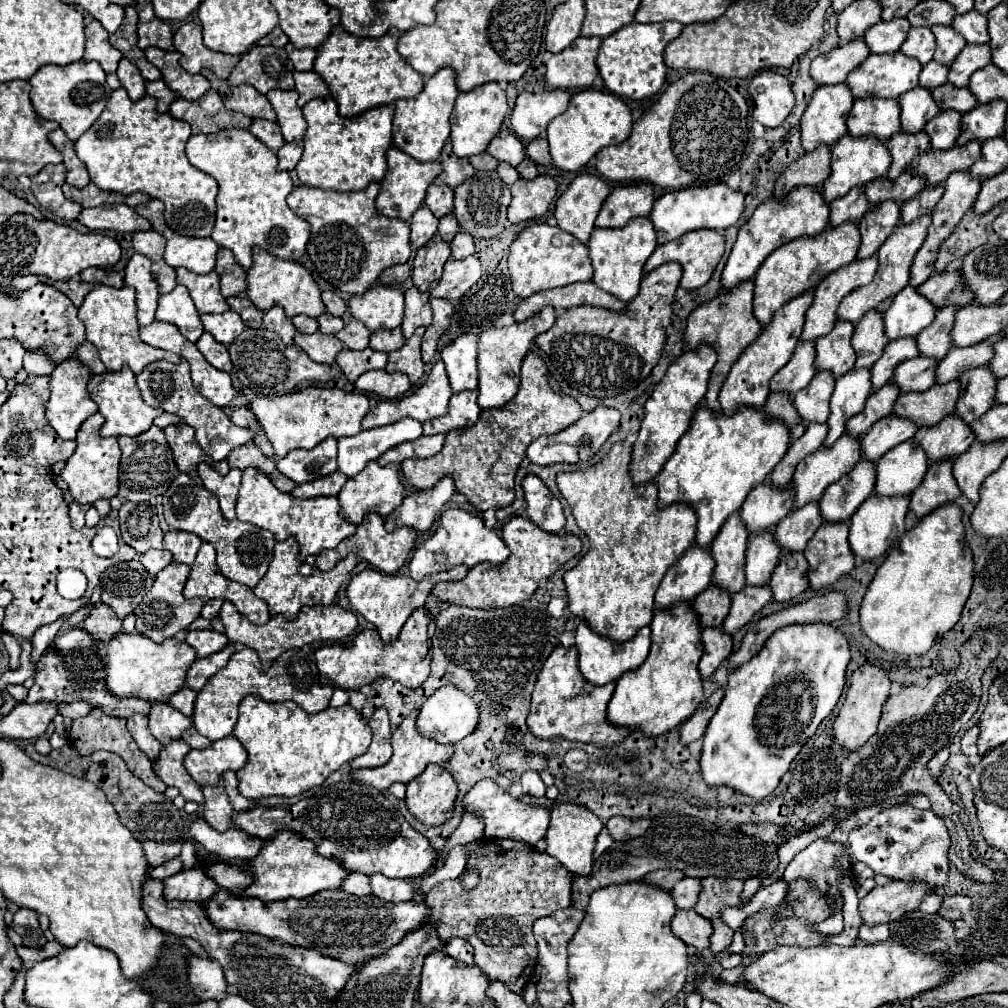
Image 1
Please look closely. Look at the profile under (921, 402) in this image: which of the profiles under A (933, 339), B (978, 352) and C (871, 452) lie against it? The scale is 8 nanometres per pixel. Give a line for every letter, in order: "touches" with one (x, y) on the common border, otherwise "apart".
A: apart
B: touches (947, 381)
C: touches (906, 419)

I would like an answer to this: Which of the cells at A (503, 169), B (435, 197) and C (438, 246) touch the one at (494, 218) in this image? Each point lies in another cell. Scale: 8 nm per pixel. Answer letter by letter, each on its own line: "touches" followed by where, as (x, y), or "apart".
A: touches (500, 178)
B: touches (453, 200)
C: apart

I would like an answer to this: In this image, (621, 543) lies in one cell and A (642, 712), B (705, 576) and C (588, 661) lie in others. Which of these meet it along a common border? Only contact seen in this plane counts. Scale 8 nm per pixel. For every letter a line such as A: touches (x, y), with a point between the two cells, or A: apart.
A: touches (652, 617)
B: touches (665, 574)
C: touches (608, 637)

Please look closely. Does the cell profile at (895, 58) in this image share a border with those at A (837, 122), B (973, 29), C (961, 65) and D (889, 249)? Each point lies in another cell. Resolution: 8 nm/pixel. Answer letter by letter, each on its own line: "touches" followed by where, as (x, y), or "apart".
A: touches (850, 90)
B: apart
C: apart
D: apart

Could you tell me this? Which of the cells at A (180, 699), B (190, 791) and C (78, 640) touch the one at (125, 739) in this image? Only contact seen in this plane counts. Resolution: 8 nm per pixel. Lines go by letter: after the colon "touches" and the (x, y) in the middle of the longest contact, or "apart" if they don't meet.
A: apart
B: touches (157, 775)
C: touches (109, 715)

